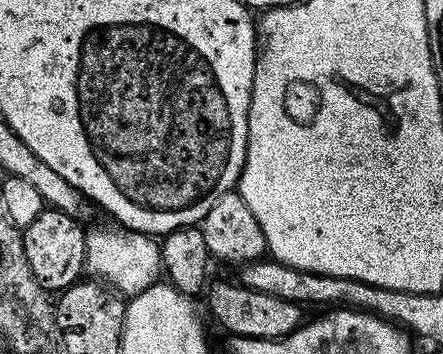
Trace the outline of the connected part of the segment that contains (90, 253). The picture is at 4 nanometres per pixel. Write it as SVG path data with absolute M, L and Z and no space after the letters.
M100 227L97 231L87 232L84 265L89 272L96 274L93 276L97 280L115 289L121 296L131 297L142 293L151 283L161 278L160 243L153 236L129 233L127 230L112 227Z

